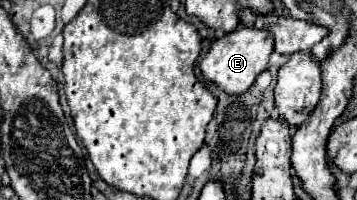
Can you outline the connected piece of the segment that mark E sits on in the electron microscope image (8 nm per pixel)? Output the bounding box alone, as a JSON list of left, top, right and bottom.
[200,25,274,95]

